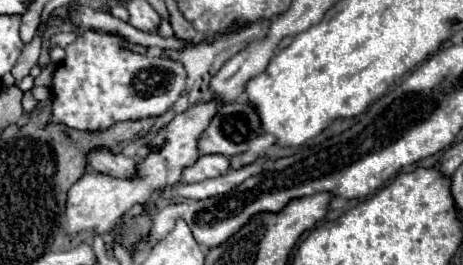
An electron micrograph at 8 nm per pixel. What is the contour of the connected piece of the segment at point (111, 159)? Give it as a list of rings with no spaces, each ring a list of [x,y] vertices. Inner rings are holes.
[[[96,150],[96,154],[88,154],[88,166],[116,178],[126,178],[134,172],[134,160],[122,152],[112,154],[112,150]]]

